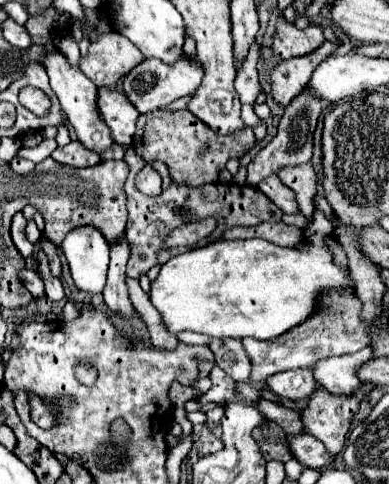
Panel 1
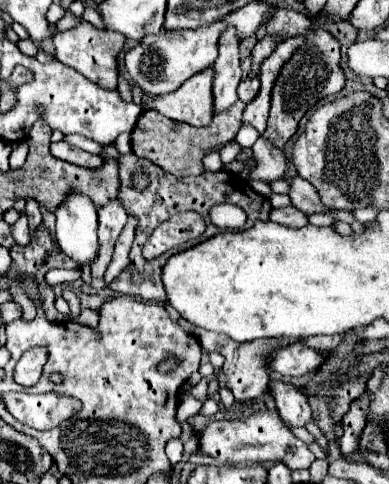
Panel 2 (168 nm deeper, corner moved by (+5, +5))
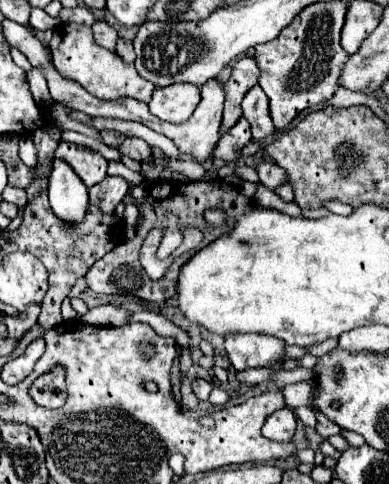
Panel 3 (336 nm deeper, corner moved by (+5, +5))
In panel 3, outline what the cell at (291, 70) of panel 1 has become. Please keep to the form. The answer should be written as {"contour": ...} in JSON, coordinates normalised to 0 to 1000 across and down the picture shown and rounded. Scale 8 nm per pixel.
{"contour":[[[617,244],[612,256],[591,273],[571,277],[571,285],[560,289],[555,310],[550,310],[550,326],[566,326],[576,335],[612,335],[617,322],[622,322],[617,318],[622,306],[643,289],[648,289],[648,281],[643,281],[643,256],[627,244]]]}

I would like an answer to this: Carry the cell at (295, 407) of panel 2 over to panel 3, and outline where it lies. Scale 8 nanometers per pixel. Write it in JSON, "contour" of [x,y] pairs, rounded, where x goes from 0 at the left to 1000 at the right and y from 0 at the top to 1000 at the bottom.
{"contour":[[[746,843],[704,851],[674,880],[674,901],[710,913],[746,913],[761,893],[761,860]]]}

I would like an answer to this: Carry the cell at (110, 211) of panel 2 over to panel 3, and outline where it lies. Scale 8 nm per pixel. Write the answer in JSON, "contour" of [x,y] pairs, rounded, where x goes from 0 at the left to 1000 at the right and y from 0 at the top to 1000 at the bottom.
{"contour":[[[272,364],[257,380],[231,388],[231,417],[257,426],[262,438],[293,438],[329,393],[329,376],[314,364]]]}

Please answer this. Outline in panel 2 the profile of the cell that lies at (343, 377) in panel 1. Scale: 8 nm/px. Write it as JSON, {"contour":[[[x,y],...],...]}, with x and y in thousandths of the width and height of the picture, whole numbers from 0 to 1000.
{"contour":[[[756,707],[746,715],[720,719],[720,727],[699,731],[694,760],[720,769],[725,777],[787,777],[797,769],[812,769],[833,752],[833,731],[792,719],[787,711]]]}

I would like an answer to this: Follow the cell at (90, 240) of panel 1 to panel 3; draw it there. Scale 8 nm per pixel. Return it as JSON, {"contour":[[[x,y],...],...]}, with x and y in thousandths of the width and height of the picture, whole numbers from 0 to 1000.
{"contour":[[[139,326],[123,376],[123,405],[134,417],[134,434],[159,455],[180,463],[201,463],[216,450],[226,421],[226,388],[195,364],[185,347],[165,331]]]}

